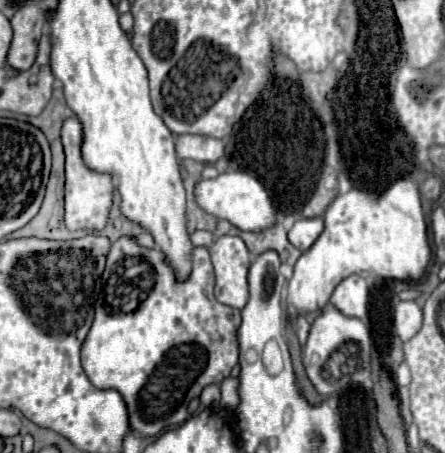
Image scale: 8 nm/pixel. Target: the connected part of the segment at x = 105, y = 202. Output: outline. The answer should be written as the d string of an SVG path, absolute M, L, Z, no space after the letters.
M68 118L62 126L62 144L66 154L66 228L68 230L102 230L108 222L112 206L112 178L108 174L92 172L80 154L82 146L82 124L78 118Z

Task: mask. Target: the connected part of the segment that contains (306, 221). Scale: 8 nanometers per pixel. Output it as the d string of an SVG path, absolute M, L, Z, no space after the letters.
M300 218L294 222L294 226L288 232L288 240L292 246L296 246L298 250L308 250L316 238L320 236L320 232L324 230L324 222L322 218Z

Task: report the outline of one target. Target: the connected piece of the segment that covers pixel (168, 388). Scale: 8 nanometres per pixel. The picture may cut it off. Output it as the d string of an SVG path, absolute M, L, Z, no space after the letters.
M120 238L120 240L116 240L112 244L110 254L108 254L106 270L104 270L104 276L102 276L102 280L104 280L104 298L96 306L96 316L94 316L92 328L90 328L90 332L88 332L88 336L86 336L84 344L82 344L82 366L84 366L90 382L96 388L102 388L102 390L112 388L112 390L120 392L120 396L126 402L126 410L128 410L128 422L130 422L128 424L128 432L134 434L134 436L158 436L162 430L182 424L188 418L188 402L192 398L198 398L204 386L208 386L212 382L222 382L224 378L228 378L230 372L232 372L232 368L238 364L238 326L242 322L240 310L224 306L224 304L220 304L214 298L214 268L212 268L210 254L208 254L206 248L194 248L192 266L194 266L192 268L192 276L186 282L178 282L174 278L174 270L166 264L166 258L164 258L164 254L160 250L142 248L132 238Z

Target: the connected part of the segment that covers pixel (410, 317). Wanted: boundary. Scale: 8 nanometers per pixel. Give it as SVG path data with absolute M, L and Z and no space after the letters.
M400 302L394 312L394 326L398 336L406 342L410 340L422 326L422 310L416 302Z

